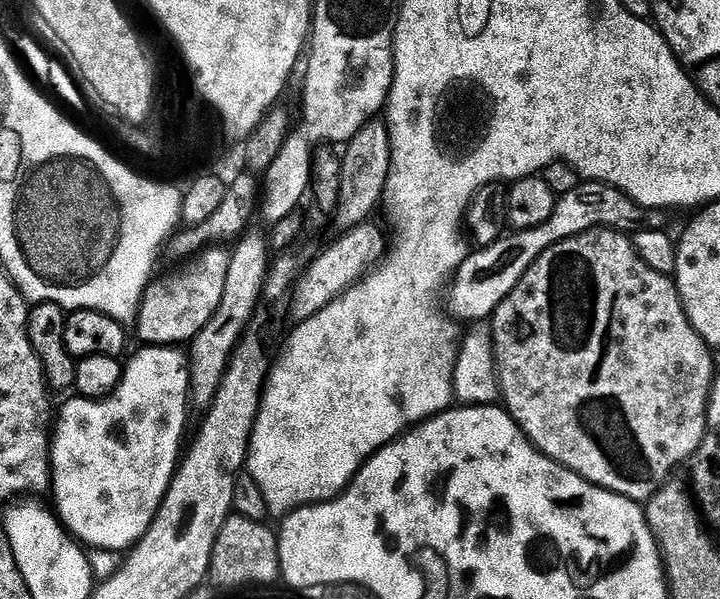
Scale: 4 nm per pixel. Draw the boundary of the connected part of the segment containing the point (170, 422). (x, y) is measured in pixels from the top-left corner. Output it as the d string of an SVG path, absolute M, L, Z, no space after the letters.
M144 346L141 349L129 364L123 365L120 385L110 395L102 400L75 398L66 401L61 408L59 405L50 436L50 492L56 495L55 515L81 545L92 550L124 554L141 540L152 525L182 459L184 431L188 428L190 411L189 357L176 346Z

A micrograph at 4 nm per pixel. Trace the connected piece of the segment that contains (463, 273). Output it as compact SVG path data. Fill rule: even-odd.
M581 182L574 186L574 190L570 190L570 194L558 197L554 214L550 214L542 226L501 235L492 245L471 251L449 283L446 292L447 311L453 319L460 322L487 321L496 307L511 294L514 286L522 282L526 270L530 270L533 262L543 252L550 250L550 246L595 228L613 228L614 231L625 234L635 234L641 228L664 228L664 216L663 211L641 208L638 202L614 186Z

